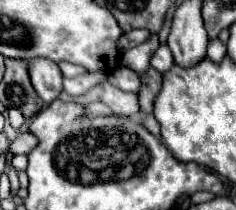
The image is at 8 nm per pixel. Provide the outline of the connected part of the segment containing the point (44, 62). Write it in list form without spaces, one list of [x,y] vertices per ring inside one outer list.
[[[42,57],[28,59],[28,75],[38,97],[44,103],[52,103],[62,91],[62,73],[58,65],[48,59],[42,59]]]

